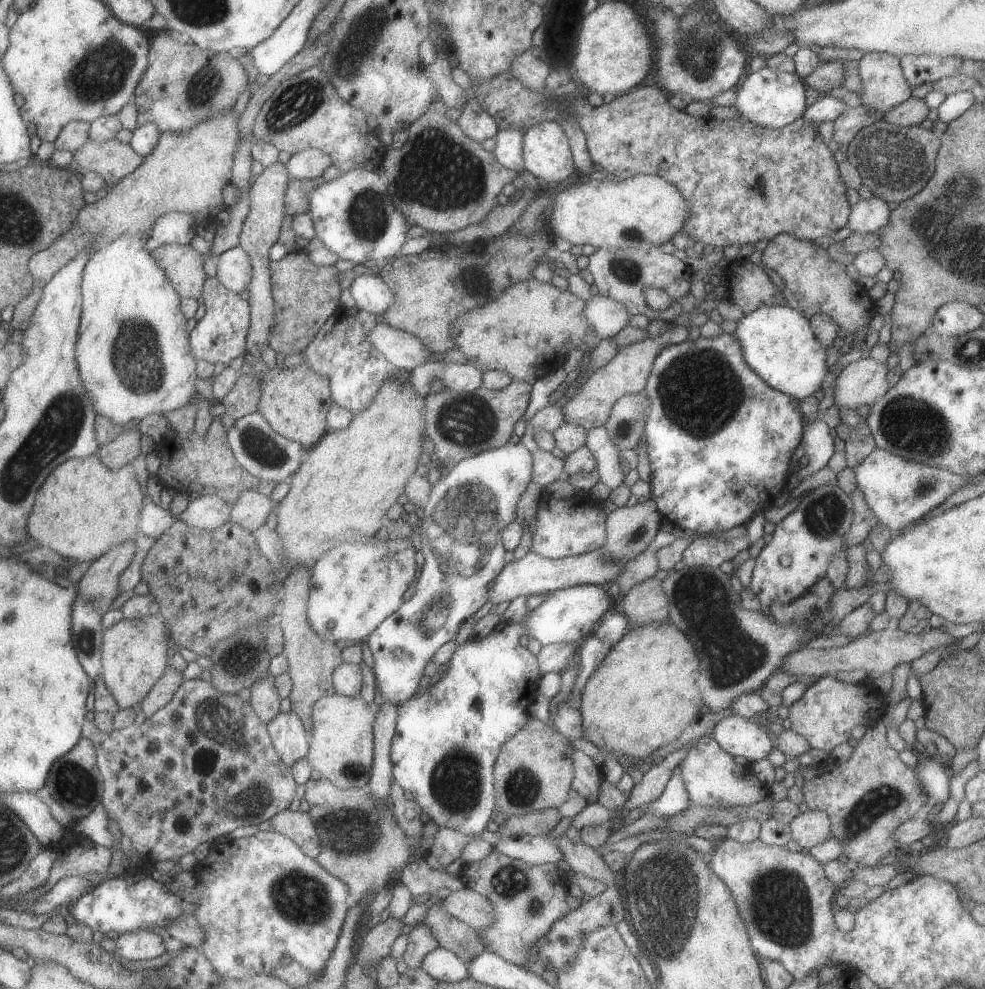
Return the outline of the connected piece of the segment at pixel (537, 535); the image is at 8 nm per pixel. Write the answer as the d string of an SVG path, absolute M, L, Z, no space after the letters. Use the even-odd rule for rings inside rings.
M544 494L537 502L535 531L531 535L529 550L543 558L562 559L600 549L607 538L605 511L601 507L595 508L593 504L575 501L575 497L555 499Z

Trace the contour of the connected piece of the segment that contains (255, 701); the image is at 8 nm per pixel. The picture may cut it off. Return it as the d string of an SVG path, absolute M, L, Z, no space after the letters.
M265 672L265 678L253 682L250 686L250 704L255 712L255 716L267 724L269 720L273 720L280 712L280 700L275 692L275 684L273 684L274 677Z

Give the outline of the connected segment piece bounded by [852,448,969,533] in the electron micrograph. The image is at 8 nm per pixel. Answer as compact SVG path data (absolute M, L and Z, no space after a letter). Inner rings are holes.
M877 448L852 468L852 471L856 486L867 502L867 508L873 512L881 525L893 533L907 524L925 518L933 508L943 504L955 490L965 486L969 478L939 468L923 466Z

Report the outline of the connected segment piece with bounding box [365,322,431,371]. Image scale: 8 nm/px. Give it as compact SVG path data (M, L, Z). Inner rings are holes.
M378 322L367 332L365 340L388 360L390 367L410 371L425 364L431 354L423 342L405 331Z

